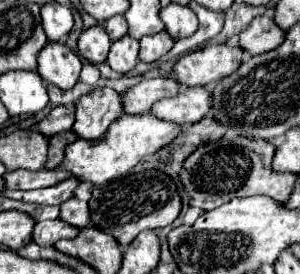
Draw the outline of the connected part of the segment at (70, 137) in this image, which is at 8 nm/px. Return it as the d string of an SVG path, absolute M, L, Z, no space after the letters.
M69 130L69 132L59 132L55 136L49 138L49 156L47 156L47 164L45 168L57 168L61 162L63 162L63 156L65 156L65 148L67 144L75 142L75 134Z

